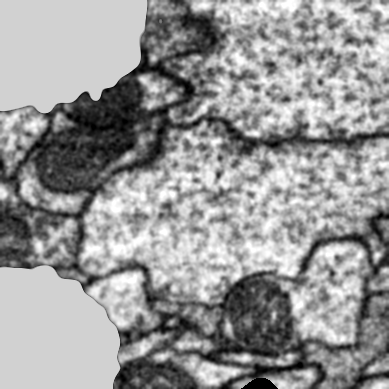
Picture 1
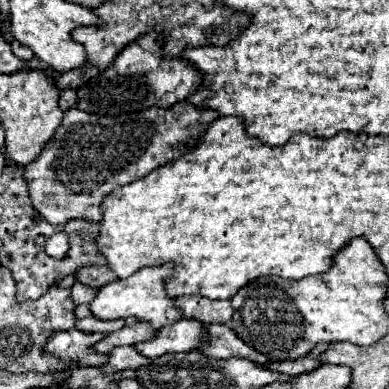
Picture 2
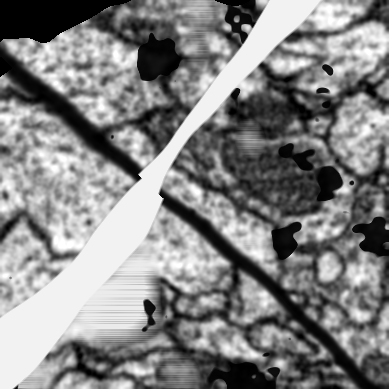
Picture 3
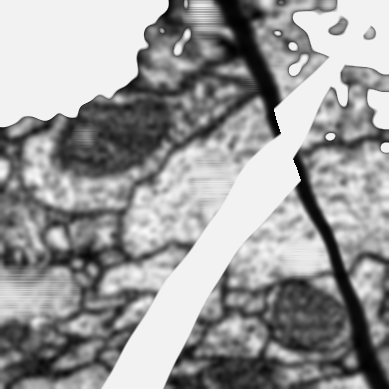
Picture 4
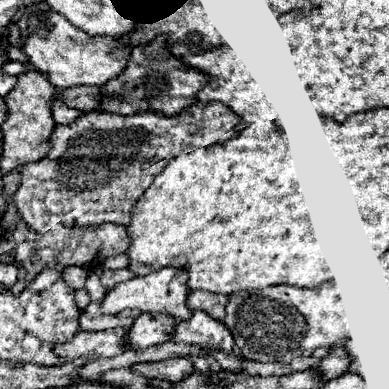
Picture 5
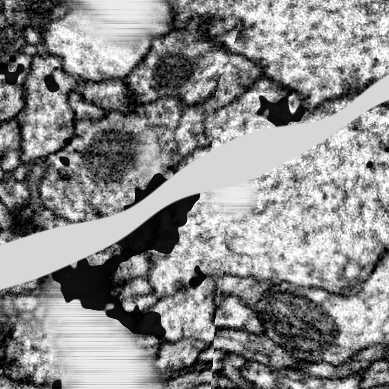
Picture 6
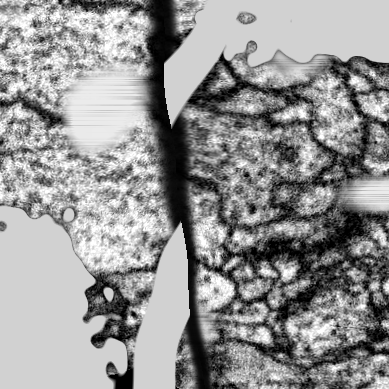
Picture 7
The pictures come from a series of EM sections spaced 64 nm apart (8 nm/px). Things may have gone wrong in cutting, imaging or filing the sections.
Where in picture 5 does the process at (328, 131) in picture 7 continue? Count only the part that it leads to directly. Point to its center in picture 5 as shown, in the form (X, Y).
(26, 134)

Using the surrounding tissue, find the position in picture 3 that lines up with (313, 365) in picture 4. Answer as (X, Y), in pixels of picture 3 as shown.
(117, 363)

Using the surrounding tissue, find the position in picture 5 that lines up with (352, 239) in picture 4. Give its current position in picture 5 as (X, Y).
(384, 213)

